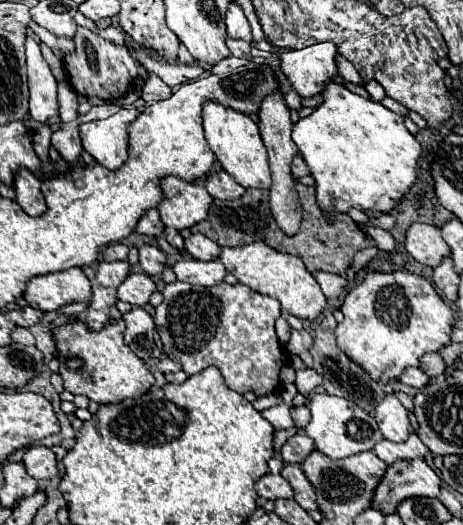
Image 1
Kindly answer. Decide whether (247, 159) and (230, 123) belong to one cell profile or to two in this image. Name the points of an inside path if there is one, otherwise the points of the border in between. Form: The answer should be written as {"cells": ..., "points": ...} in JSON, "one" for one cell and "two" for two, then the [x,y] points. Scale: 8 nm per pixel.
{"cells":"one","points":[[240,142]]}

